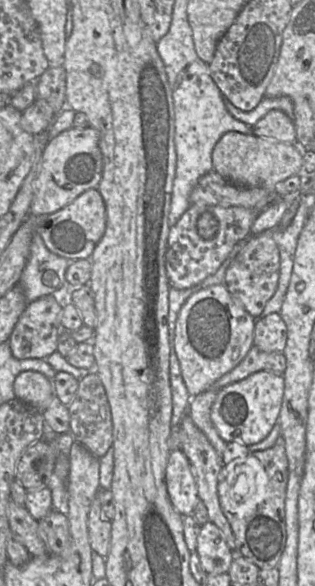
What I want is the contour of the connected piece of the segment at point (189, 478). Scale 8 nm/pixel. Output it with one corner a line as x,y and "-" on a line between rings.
182,450
169,452
165,481
174,509
182,516
192,514
199,497
193,470

